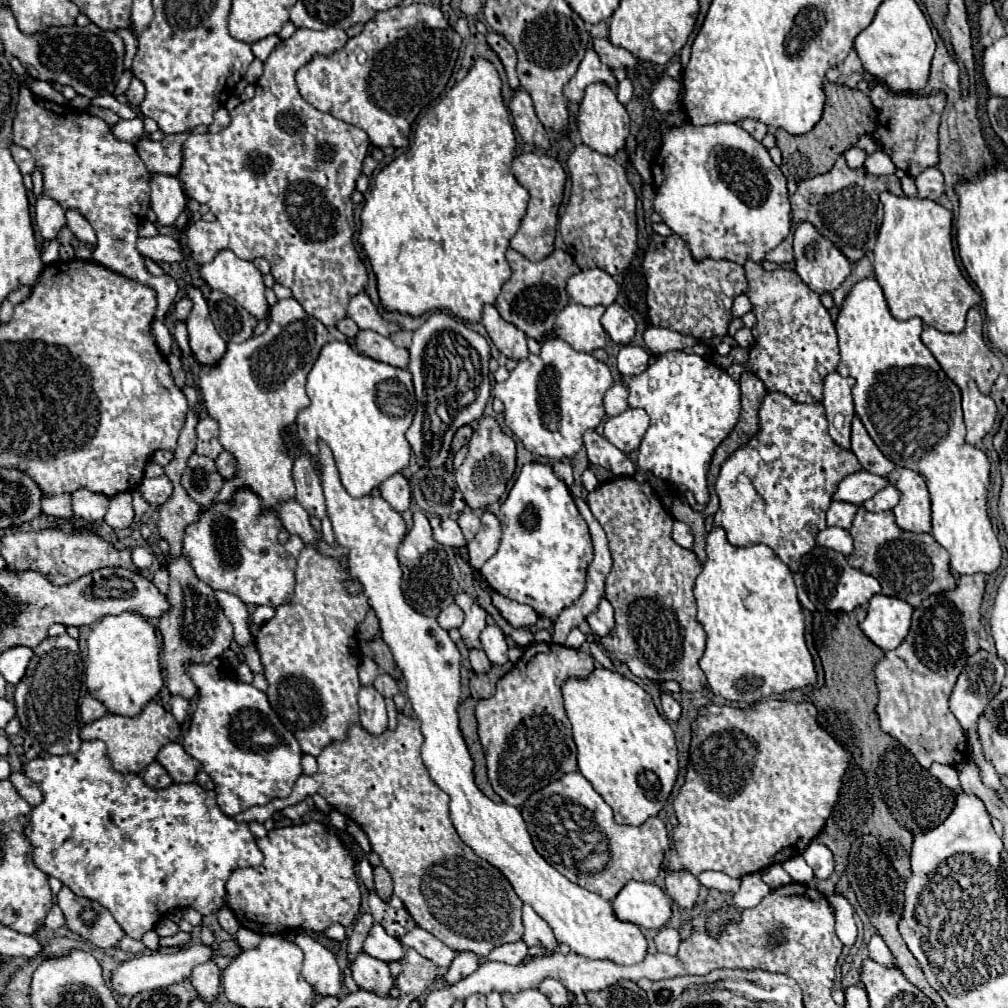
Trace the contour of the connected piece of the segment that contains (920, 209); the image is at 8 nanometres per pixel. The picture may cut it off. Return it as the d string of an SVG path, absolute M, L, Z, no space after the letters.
M880 194L884 222L874 246L874 274L884 290L890 312L896 320L920 318L940 332L958 334L964 330L966 314L980 302L980 294L962 276L952 250L952 212L934 200Z

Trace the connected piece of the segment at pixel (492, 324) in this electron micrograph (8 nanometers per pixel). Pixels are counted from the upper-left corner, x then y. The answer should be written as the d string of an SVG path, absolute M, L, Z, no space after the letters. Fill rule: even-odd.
M484 306L482 310L482 324L492 338L494 346L512 360L524 360L528 358L528 346L526 346L526 334L520 332L514 324L500 318L498 310L494 306Z

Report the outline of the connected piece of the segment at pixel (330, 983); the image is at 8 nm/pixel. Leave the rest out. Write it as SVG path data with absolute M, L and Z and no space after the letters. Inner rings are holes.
M291 932L288 935L293 936L293 942L296 942L296 946L300 946L300 950L304 952L304 968L302 968L304 980L314 988L316 994L338 996L342 984L334 954L308 934L294 935Z

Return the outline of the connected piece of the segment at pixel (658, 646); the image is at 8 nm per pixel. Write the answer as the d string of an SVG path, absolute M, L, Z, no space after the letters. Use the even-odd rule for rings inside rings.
M630 476L614 478L610 482L600 484L596 490L588 494L586 502L608 536L614 560L614 566L606 578L606 598L614 606L616 628L612 638L600 640L602 648L612 652L638 678L676 680L686 692L702 690L706 678L698 666L698 660L704 652L706 634L702 626L696 622L696 602L692 596L694 582L702 566L692 550L686 550L672 540L674 518L664 510L662 502L656 498L648 484L638 484Z

